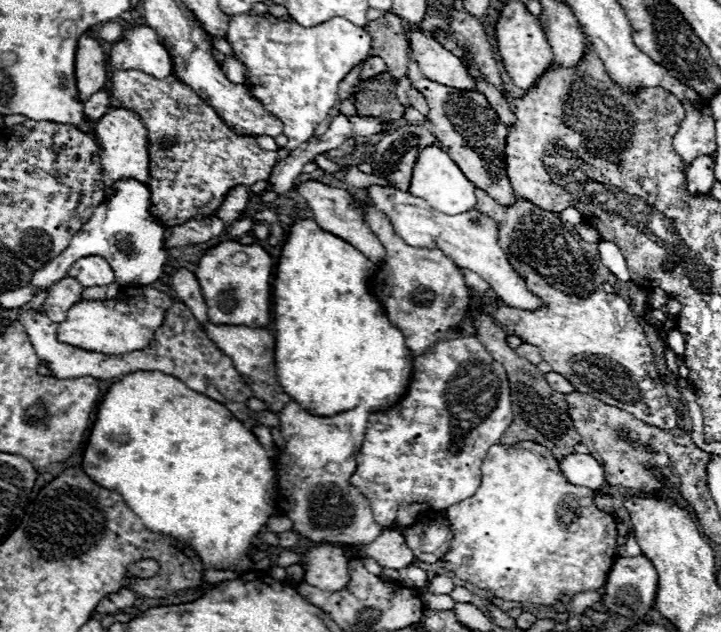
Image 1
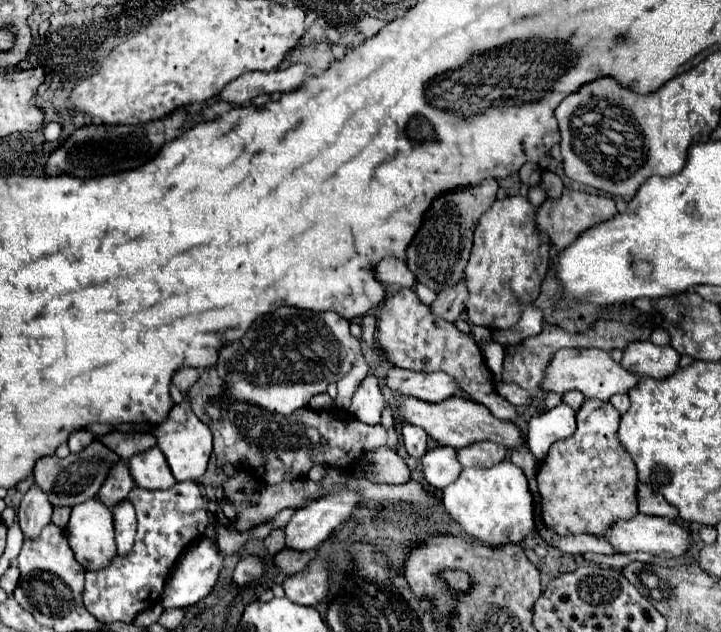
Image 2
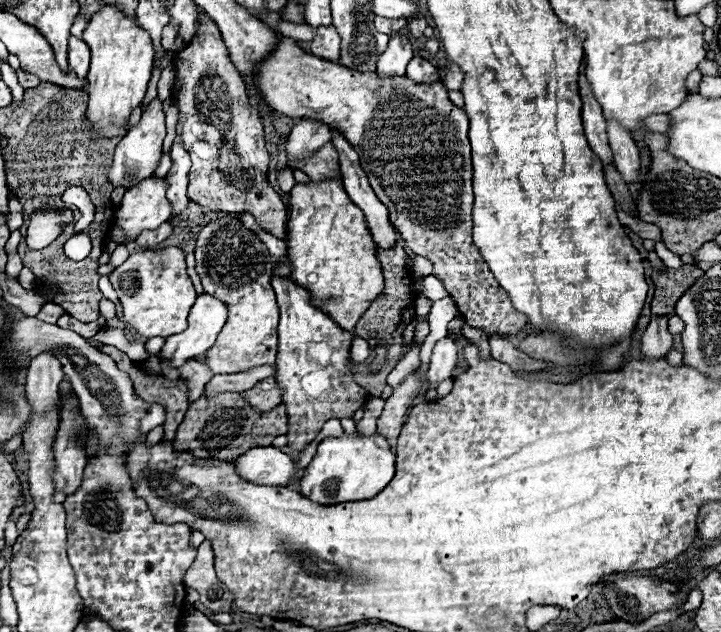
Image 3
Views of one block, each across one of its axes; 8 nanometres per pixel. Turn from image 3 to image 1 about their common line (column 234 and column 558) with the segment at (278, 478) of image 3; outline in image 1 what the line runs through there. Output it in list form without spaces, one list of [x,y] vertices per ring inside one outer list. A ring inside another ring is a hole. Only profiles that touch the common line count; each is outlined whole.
[[[568,454],[558,460],[562,476],[576,486],[586,486],[592,490],[602,488],[604,484],[604,468],[590,454]]]

